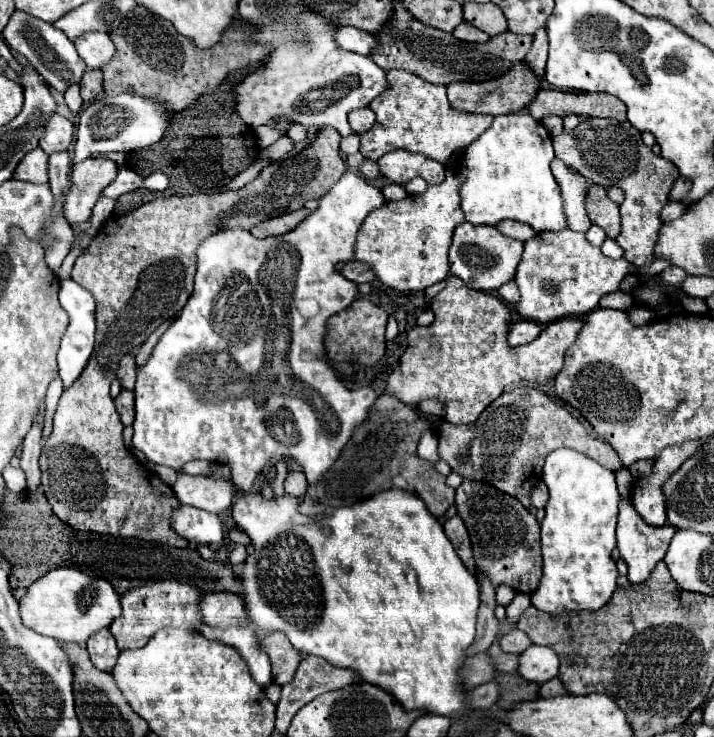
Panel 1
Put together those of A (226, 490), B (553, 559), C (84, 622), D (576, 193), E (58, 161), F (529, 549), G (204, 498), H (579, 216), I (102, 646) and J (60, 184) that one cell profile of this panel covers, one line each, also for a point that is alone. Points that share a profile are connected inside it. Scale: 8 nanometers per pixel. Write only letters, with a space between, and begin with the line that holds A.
A G
B
C
D H
E J
F
I

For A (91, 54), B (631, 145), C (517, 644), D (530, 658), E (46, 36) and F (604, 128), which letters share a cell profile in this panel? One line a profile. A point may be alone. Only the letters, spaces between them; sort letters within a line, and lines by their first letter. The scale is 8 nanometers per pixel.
A
B F
C
D
E

